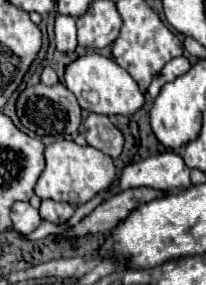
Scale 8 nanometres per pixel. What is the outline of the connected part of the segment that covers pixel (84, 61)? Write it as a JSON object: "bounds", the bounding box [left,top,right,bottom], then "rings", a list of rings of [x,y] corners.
{"bounds":[64,52,144,116],"rings":[[[88,52],[86,56],[80,56],[70,66],[66,66],[64,80],[68,90],[76,96],[78,104],[88,112],[96,112],[104,116],[112,116],[112,114],[132,116],[144,106],[144,94],[140,92],[134,78],[124,68],[120,68],[112,58],[104,58],[96,52]]]}

